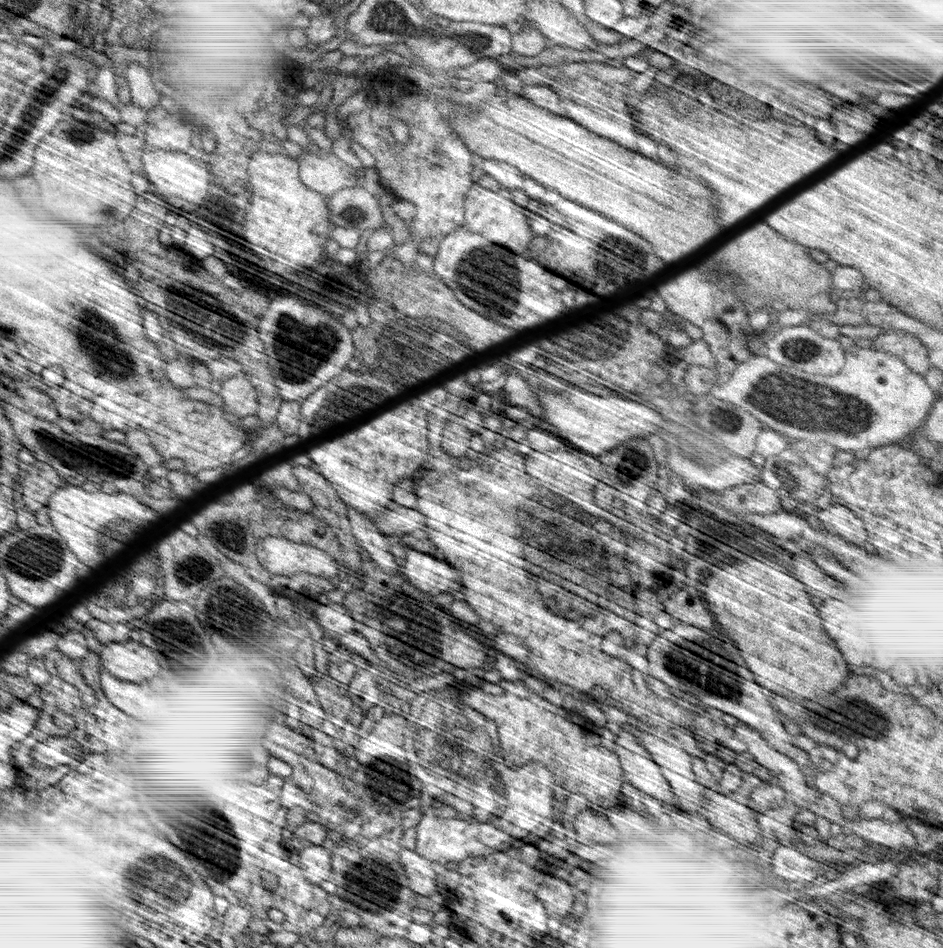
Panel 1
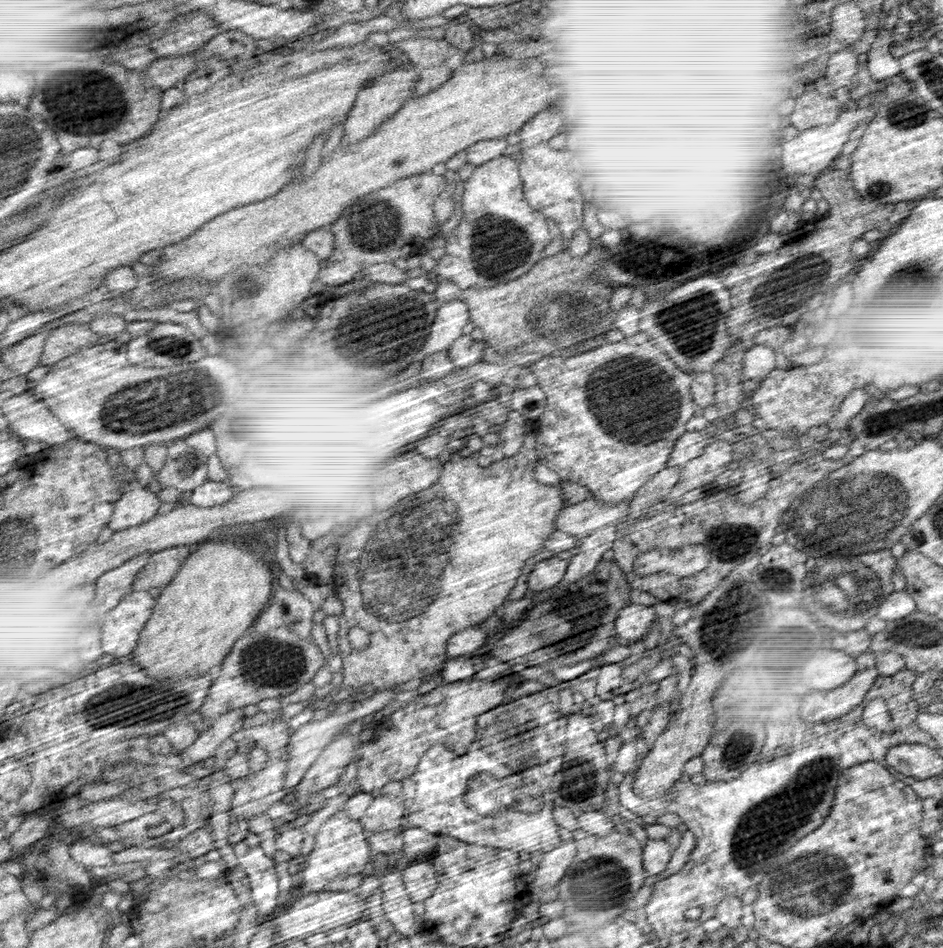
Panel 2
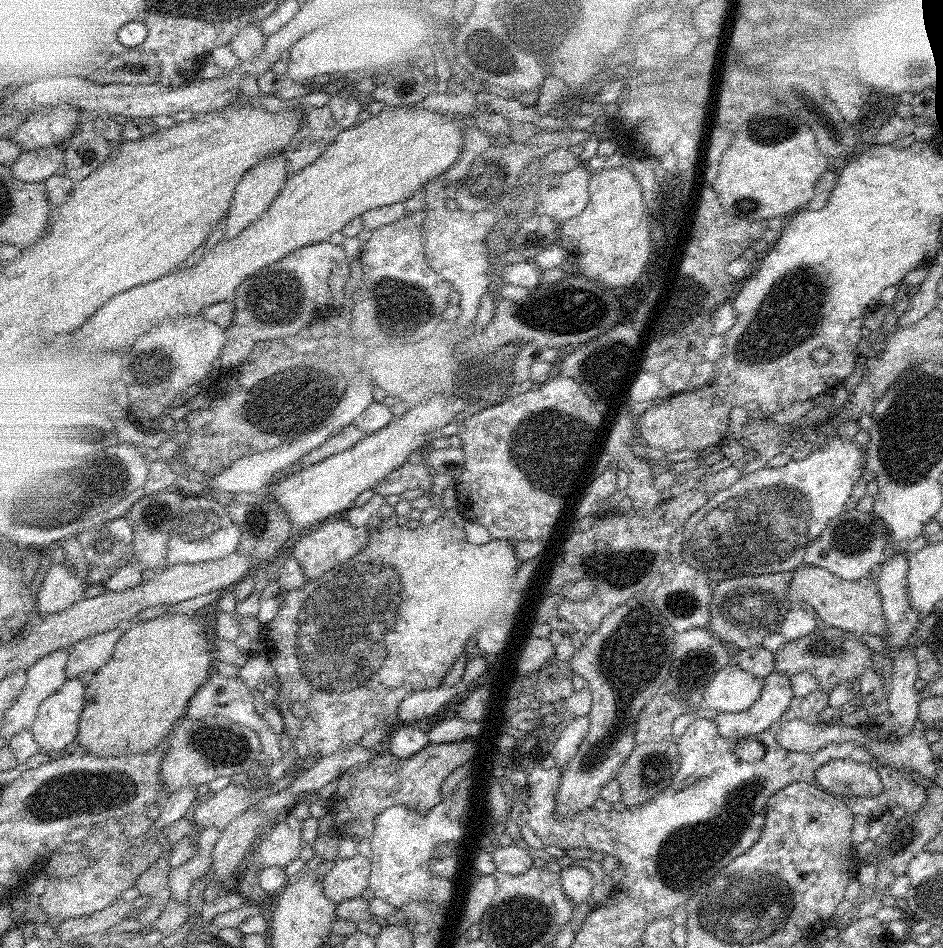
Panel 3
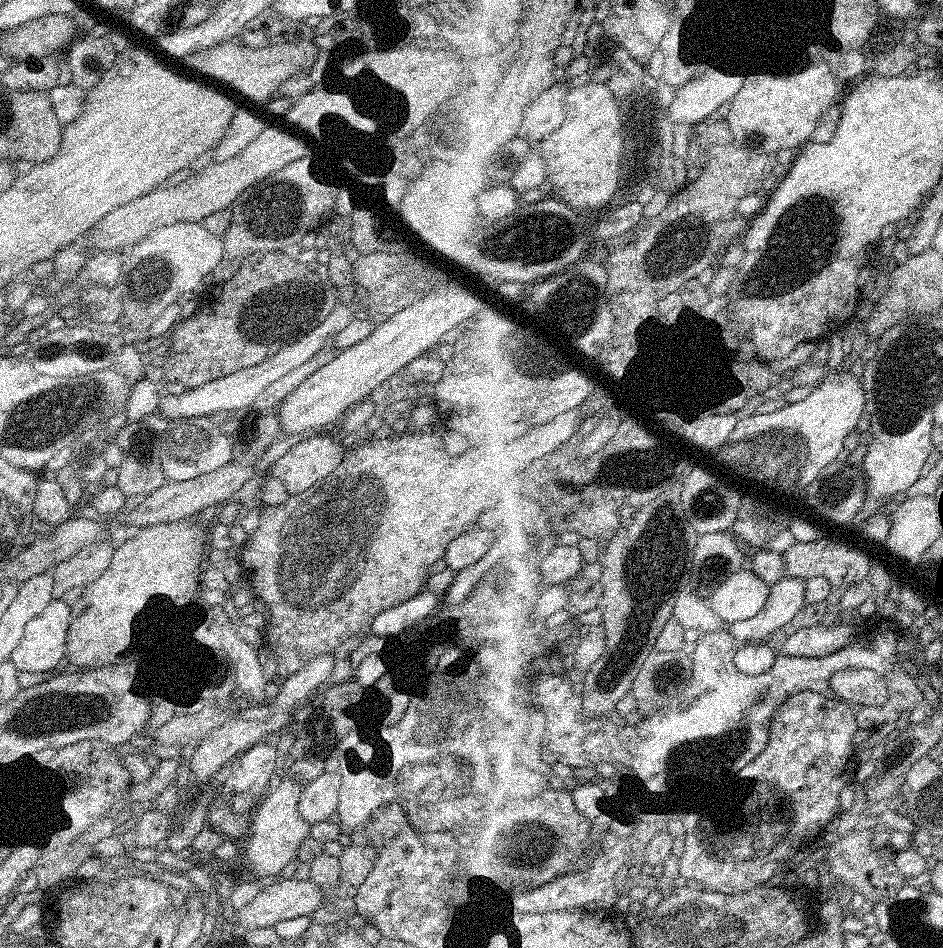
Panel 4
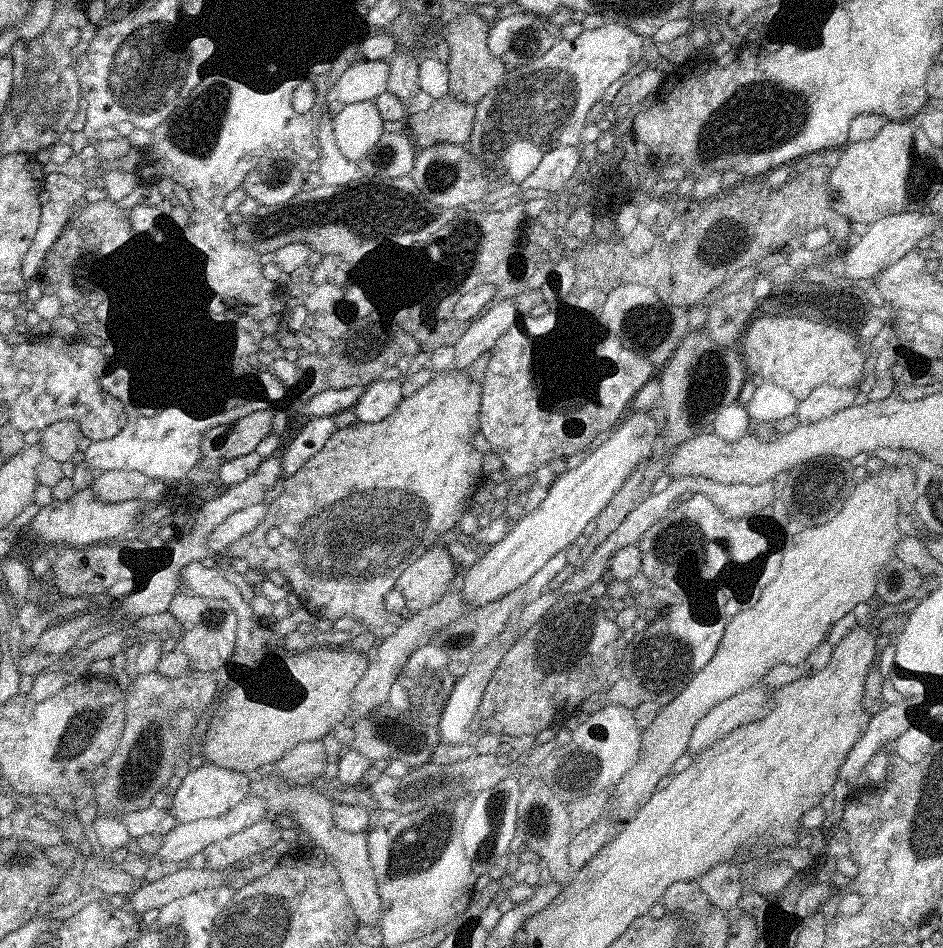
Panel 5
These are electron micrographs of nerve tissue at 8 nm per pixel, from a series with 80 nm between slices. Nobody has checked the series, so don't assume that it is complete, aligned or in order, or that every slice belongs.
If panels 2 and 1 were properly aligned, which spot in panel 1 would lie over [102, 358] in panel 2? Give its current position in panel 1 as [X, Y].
[871, 362]

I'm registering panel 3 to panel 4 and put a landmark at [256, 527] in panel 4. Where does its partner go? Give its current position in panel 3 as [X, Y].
[273, 607]

